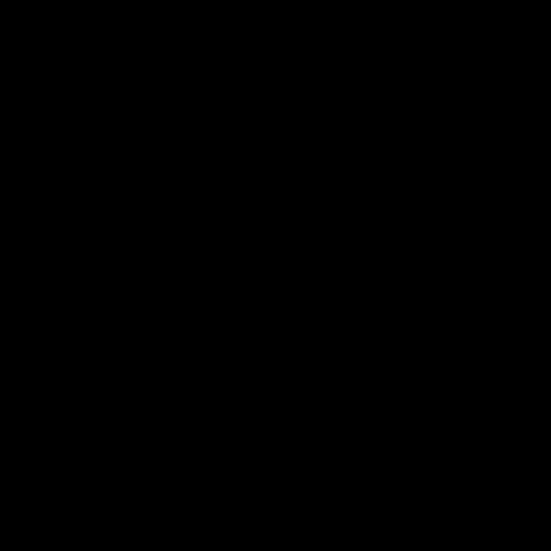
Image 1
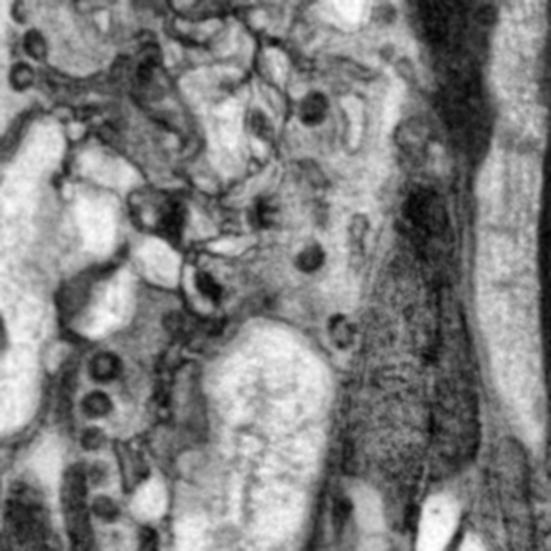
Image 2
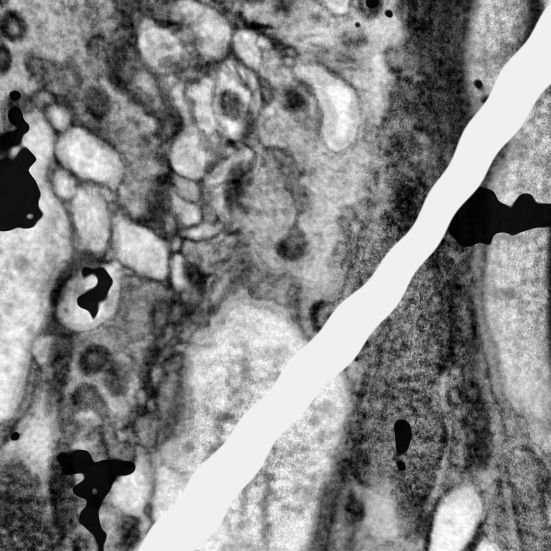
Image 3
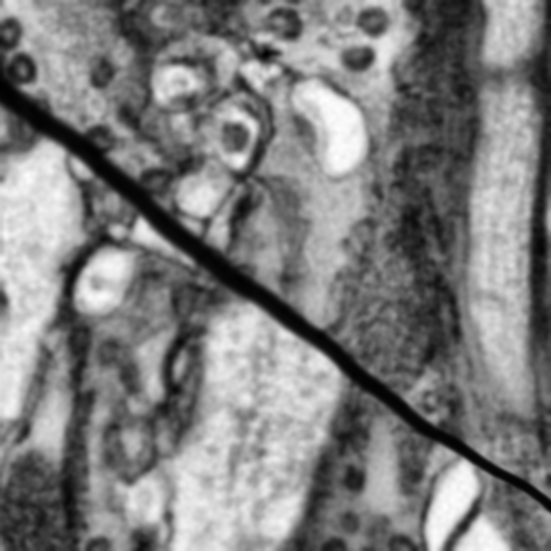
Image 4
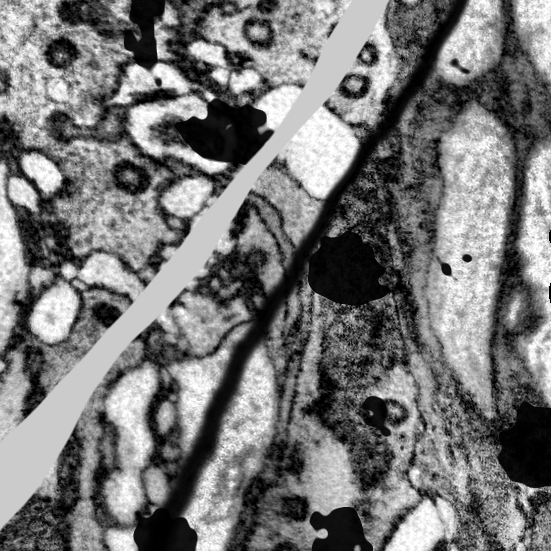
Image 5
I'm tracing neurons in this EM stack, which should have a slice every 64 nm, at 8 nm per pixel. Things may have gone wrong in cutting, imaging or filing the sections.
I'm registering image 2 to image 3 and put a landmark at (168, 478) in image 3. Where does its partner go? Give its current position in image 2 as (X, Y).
(185, 491)

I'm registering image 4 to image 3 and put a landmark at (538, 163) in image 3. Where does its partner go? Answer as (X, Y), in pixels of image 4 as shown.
(520, 156)

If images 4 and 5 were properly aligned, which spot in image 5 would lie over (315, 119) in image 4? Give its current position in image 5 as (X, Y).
(308, 140)

